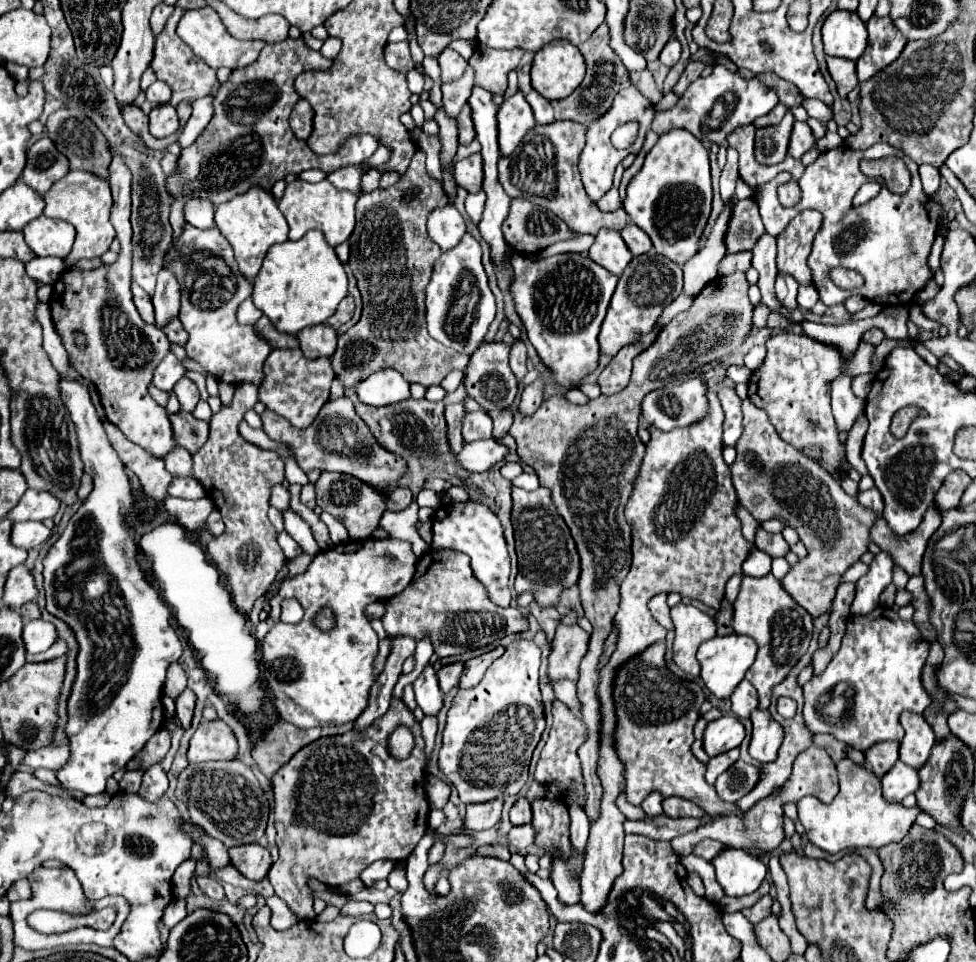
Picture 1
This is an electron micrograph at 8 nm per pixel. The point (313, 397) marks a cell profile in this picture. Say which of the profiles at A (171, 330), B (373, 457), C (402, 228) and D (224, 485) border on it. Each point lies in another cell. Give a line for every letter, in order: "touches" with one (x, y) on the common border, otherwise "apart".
A: apart
B: touches (293, 425)
C: touches (332, 367)
D: touches (258, 392)

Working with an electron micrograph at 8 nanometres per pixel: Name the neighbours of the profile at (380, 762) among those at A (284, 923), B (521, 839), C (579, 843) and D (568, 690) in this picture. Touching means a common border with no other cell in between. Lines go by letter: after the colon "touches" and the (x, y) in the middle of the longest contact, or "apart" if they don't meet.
A: touches (288, 905)
B: apart
C: apart
D: apart

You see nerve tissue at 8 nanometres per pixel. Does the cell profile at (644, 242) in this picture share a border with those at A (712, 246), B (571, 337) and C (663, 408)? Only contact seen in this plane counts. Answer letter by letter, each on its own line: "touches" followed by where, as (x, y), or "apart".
A: apart
B: apart
C: apart

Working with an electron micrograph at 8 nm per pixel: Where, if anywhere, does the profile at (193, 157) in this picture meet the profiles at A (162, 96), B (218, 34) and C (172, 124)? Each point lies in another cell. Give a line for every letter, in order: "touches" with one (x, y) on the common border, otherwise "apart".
A: apart
B: touches (252, 61)
C: apart

